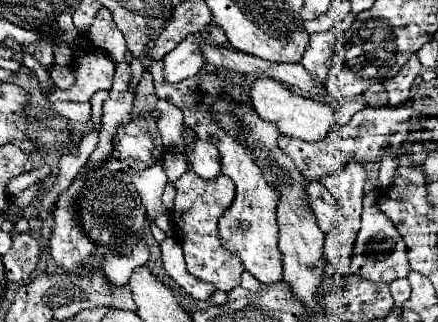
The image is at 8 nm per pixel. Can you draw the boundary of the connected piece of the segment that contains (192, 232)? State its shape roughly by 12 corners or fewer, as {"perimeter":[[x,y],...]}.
{"perimeter":[[185,171],[169,219],[187,271],[221,291],[245,265],[223,247],[219,217],[235,199],[227,175]]}

